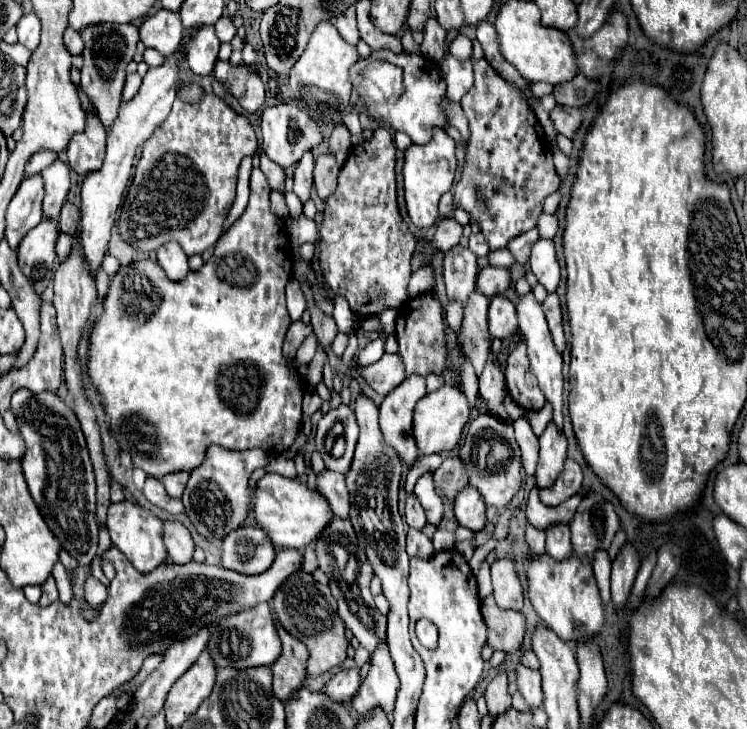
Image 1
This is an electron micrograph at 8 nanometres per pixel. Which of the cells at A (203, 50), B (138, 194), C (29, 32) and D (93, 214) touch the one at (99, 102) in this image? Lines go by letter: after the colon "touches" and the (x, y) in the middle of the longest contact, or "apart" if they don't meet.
A: apart
B: apart
C: apart
D: touches (117, 115)

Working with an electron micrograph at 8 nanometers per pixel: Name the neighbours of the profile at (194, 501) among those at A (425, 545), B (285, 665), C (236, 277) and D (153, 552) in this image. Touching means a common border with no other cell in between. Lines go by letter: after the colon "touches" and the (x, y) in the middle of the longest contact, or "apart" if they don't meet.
A: apart
B: apart
C: touches (229, 449)
D: apart

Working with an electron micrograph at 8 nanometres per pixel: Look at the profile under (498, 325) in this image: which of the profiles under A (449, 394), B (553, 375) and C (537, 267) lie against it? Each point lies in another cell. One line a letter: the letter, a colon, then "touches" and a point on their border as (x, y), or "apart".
A: apart
B: touches (517, 315)
C: apart

